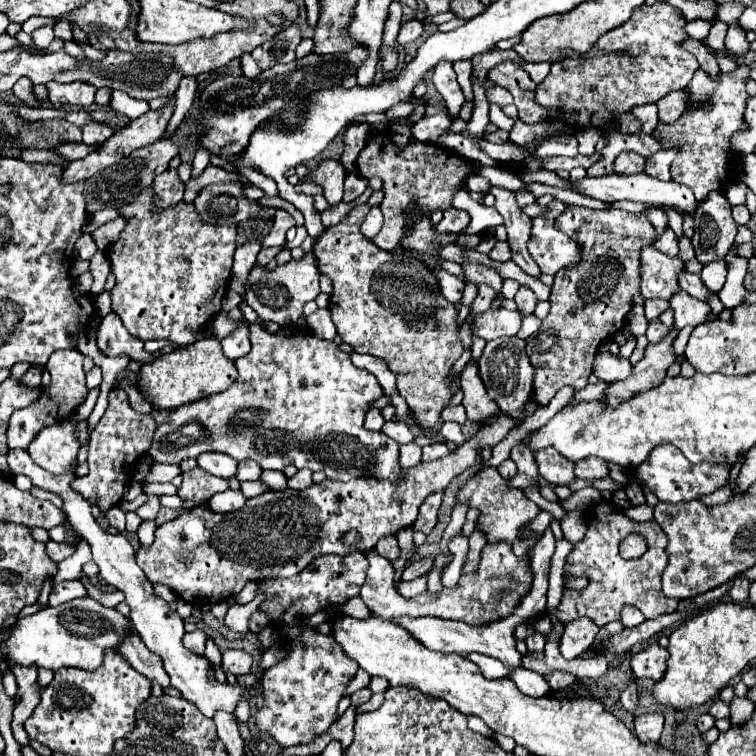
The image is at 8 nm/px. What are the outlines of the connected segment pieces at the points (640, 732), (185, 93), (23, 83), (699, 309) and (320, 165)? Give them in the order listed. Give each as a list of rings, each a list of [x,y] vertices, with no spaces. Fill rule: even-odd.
[[[643,714],[635,718],[635,736],[643,744],[657,744],[663,730],[663,714]]]
[[[195,76],[183,77],[180,81],[175,96],[175,109],[174,113],[167,125],[165,138],[170,138],[171,134],[184,120],[186,114],[190,110],[195,94],[197,92],[198,82]]]
[[[21,76],[19,82],[13,86],[13,92],[15,92],[17,98],[21,98],[23,102],[27,102],[29,106],[37,106],[37,100],[35,100],[31,88],[33,88],[33,82],[29,82],[27,76]]]
[[[675,294],[669,300],[673,312],[675,312],[675,330],[683,330],[685,326],[699,326],[707,322],[711,316],[711,306],[707,302],[699,302],[697,298],[691,298],[689,294]]]
[[[325,158],[325,160],[319,160],[317,162],[317,168],[315,170],[309,170],[305,164],[299,164],[297,166],[297,176],[299,180],[311,180],[319,186],[323,186],[323,196],[327,198],[329,206],[331,204],[339,204],[341,198],[343,198],[343,180],[345,180],[345,168],[331,160],[331,158]]]

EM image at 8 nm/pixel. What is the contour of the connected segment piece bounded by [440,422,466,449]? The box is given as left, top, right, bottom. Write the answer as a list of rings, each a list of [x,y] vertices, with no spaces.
[[[445,422],[443,428],[440,429],[440,433],[448,440],[453,441],[457,449],[461,447],[466,439],[461,432],[462,426],[455,422]]]

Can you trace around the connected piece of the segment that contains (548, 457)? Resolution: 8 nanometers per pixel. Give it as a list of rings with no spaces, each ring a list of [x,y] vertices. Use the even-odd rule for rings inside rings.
[[[551,448],[539,450],[539,454],[535,454],[535,460],[539,462],[541,476],[553,486],[569,486],[577,480],[575,464],[563,458],[557,450],[551,450]]]

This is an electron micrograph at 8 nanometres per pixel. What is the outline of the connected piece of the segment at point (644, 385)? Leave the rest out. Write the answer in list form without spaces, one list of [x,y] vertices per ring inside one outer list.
[[[673,330],[663,342],[649,344],[643,360],[635,364],[631,378],[611,384],[605,392],[605,398],[611,398],[611,402],[619,402],[619,398],[631,398],[631,394],[657,386],[661,378],[665,378],[667,368],[675,362],[675,354],[671,348],[671,342],[675,336],[677,332]]]

